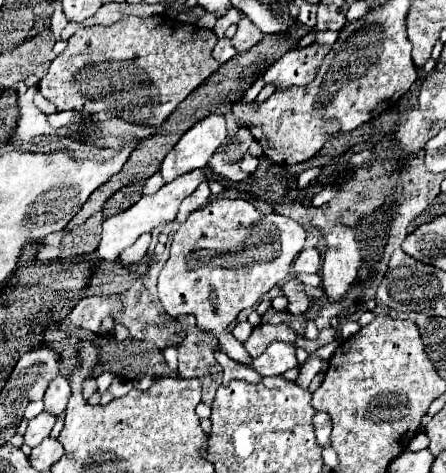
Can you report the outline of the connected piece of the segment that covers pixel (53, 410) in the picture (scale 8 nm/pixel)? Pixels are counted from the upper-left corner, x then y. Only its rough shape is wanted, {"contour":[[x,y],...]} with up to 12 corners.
{"contour":[[57,376],[45,392],[45,412],[63,414],[71,386]]}

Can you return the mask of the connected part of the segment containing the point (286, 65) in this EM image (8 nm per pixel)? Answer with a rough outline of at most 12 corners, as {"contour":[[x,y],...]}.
{"contour":[[329,46],[291,50],[265,70],[277,88],[315,78]]}

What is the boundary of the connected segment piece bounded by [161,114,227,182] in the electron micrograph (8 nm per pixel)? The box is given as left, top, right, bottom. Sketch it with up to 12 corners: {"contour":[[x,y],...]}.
{"contour":[[209,114],[161,162],[165,182],[203,168],[225,142],[221,114]]}

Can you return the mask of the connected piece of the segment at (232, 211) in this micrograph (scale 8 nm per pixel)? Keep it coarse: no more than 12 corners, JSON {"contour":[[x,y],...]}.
{"contour":[[211,200],[173,234],[157,288],[225,354],[225,328],[305,246],[299,222]]}

